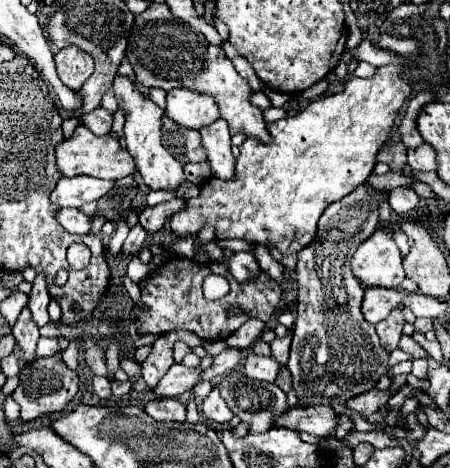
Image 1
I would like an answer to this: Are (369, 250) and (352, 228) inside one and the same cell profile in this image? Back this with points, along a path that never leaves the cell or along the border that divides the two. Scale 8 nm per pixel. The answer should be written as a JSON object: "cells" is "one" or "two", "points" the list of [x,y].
{"cells":"two","points":[[365,288],[354,277],[350,269],[350,261],[354,256],[354,251],[368,237],[371,237],[372,233],[378,228]]}

